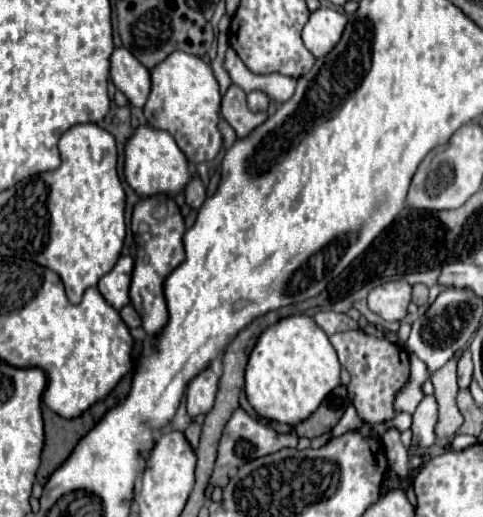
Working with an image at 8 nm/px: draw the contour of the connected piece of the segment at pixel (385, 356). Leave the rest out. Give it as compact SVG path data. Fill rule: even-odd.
M361 329L343 331L329 337L331 345L335 347L341 365L349 371L351 383L347 385L349 399L355 405L359 417L365 423L383 423L393 419L393 397L409 379L409 355L399 345L369 335Z

